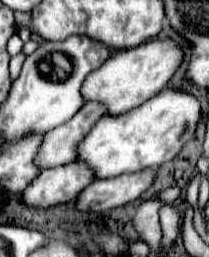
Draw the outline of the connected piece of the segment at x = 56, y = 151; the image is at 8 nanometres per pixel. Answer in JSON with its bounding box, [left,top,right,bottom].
[36,102,108,168]

